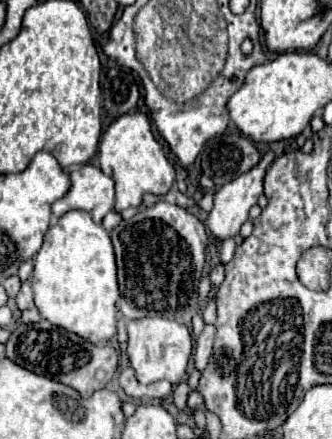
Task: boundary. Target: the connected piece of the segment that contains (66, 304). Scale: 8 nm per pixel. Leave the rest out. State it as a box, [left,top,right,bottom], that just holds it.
[30,211,120,343]

